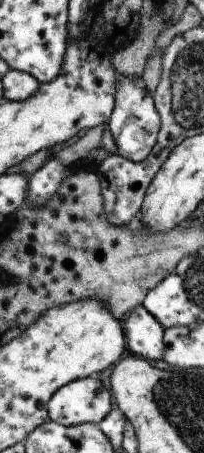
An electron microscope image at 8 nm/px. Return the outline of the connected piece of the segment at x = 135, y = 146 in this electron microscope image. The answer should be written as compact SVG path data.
M116 75L115 105L108 119L117 153L131 162L143 161L156 144L161 125L152 94L145 90L142 76Z

